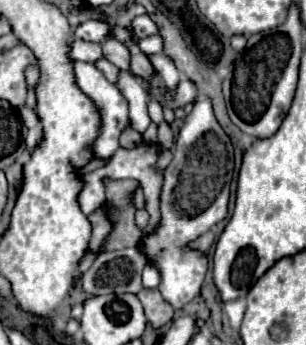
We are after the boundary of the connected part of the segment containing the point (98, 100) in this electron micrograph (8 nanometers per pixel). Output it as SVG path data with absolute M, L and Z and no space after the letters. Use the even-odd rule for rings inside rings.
M74 62L74 72L80 90L94 98L94 104L102 114L102 134L98 136L98 142L94 142L94 154L96 158L108 158L120 148L118 138L130 124L128 100L94 64Z

